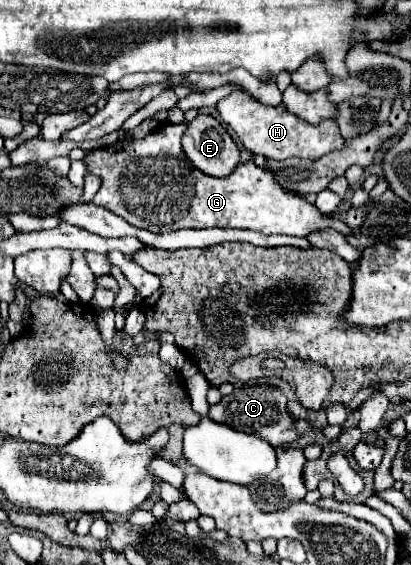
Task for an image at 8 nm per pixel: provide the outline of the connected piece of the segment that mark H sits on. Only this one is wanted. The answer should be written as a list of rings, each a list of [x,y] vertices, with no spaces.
[[[231,91],[217,103],[217,111],[221,119],[239,135],[243,147],[253,155],[265,155],[269,159],[283,161],[287,157],[303,157],[303,159],[319,159],[335,149],[341,149],[345,139],[339,133],[339,125],[335,121],[323,121],[323,125],[311,125],[297,115],[289,113],[283,105],[267,107],[255,99],[251,99],[243,91]]]

